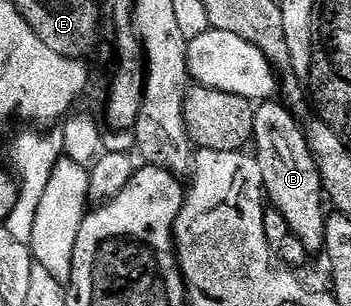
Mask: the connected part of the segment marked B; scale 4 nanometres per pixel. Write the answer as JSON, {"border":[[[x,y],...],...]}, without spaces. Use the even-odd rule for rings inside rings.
{"border":[[[262,102],[254,109],[253,151],[260,166],[264,196],[272,203],[273,211],[284,214],[292,234],[303,243],[307,253],[321,253],[326,246],[326,217],[322,179],[305,131],[294,121],[294,116],[285,108],[285,103]]]}

